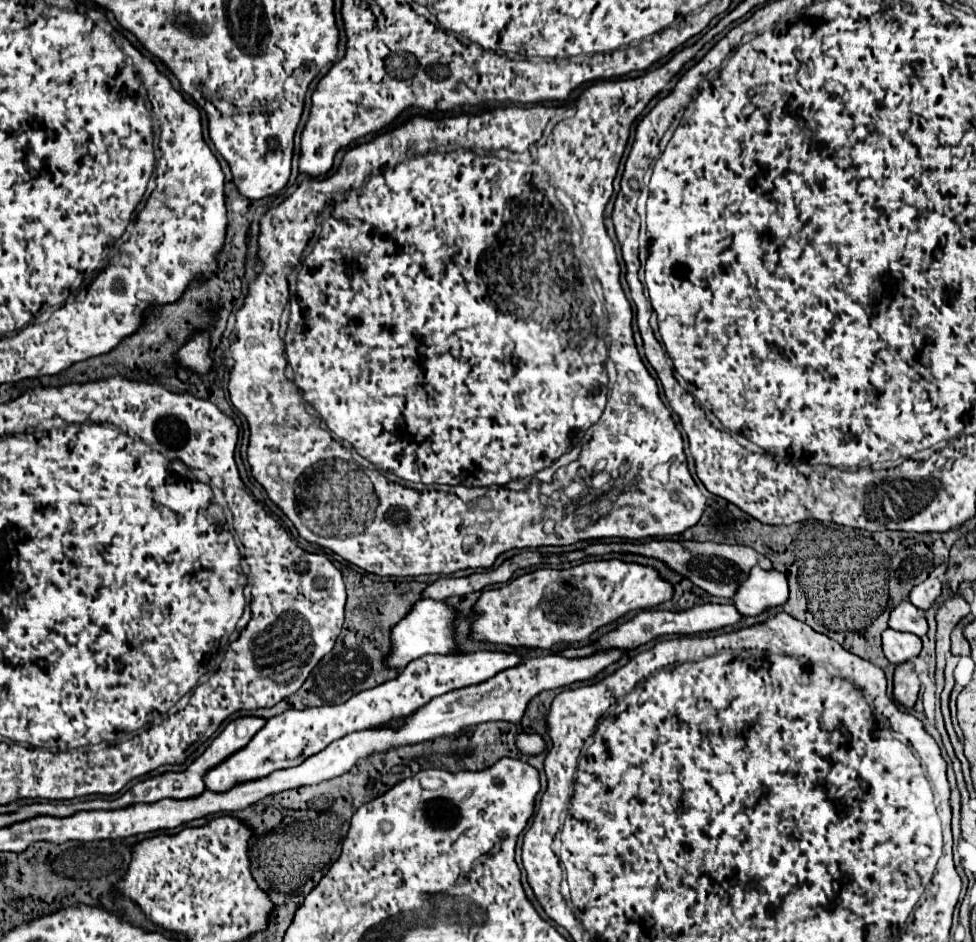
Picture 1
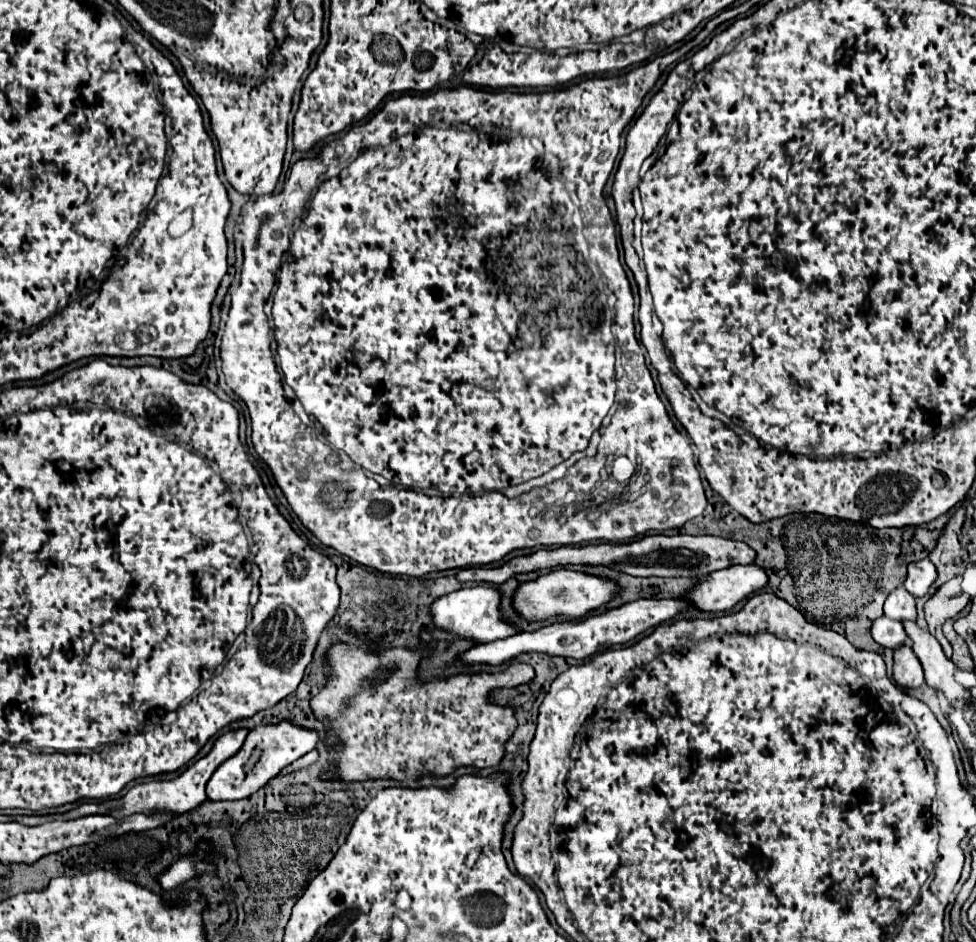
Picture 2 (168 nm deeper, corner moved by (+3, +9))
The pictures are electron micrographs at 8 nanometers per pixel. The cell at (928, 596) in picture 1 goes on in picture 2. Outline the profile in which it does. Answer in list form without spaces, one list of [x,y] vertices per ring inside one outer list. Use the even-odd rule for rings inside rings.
[[[919,559],[907,567],[907,579],[905,579],[905,589],[913,597],[923,597],[931,583],[937,579],[935,565],[929,559]]]

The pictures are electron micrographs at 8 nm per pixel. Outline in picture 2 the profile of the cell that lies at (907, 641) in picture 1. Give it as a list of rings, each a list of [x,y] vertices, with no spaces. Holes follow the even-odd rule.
[[[879,617],[879,619],[873,621],[871,637],[881,647],[889,647],[889,649],[897,649],[907,639],[907,635],[903,631],[903,625],[899,621],[893,621],[893,619],[887,619],[887,617]]]

